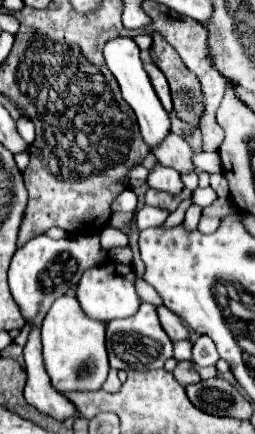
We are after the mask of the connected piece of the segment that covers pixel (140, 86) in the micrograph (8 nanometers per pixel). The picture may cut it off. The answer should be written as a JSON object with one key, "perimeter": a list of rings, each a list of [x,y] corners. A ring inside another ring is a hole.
{"perimeter":[[[113,38],[113,40],[109,40],[105,44],[103,58],[105,58],[105,64],[111,70],[111,74],[117,78],[125,102],[137,114],[137,122],[139,122],[139,128],[141,128],[141,136],[152,152],[153,148],[159,145],[165,139],[165,136],[167,136],[167,132],[171,128],[171,122],[169,122],[169,116],[163,110],[163,106],[161,106],[161,102],[159,102],[159,98],[157,98],[151,82],[149,82],[147,72],[143,70],[143,62],[139,58],[137,44],[131,38]]]}

